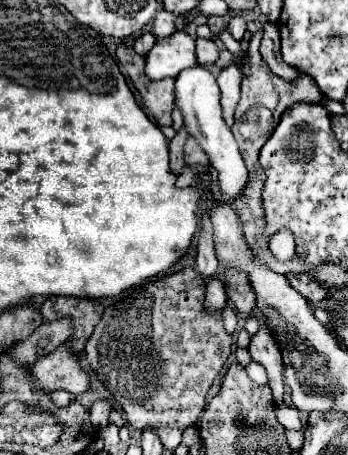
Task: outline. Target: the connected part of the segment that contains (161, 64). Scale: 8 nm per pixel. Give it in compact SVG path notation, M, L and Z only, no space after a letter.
M178 30L166 38L158 38L154 48L146 56L146 76L150 80L176 78L180 70L196 66L194 38L184 30Z

